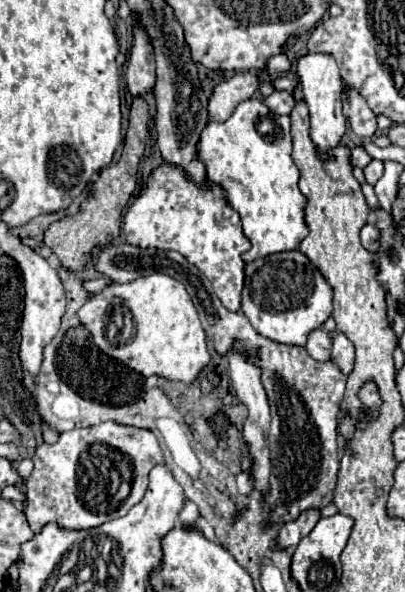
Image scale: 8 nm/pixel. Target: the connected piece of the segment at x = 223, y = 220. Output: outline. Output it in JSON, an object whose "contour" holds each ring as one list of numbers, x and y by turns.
{"contour":[[163,163,149,175,147,189,129,207,123,219,123,235,129,245,181,253,213,283,217,297,229,311,241,311,241,253,249,251,251,243,241,231,239,213,227,205,221,187,207,183,207,189,199,189,181,173,181,169]]}

